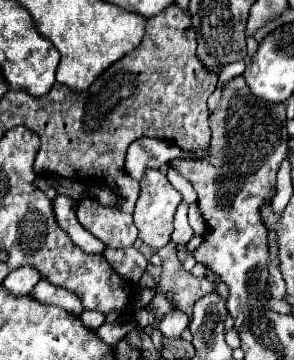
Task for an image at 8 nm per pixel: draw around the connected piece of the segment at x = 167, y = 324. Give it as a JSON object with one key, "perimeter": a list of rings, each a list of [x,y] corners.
{"perimeter":[[[173,309],[171,313],[163,315],[163,319],[159,321],[159,331],[169,337],[169,339],[175,339],[175,337],[181,337],[183,329],[187,329],[189,325],[189,317],[187,313],[179,311],[179,309]]]}

